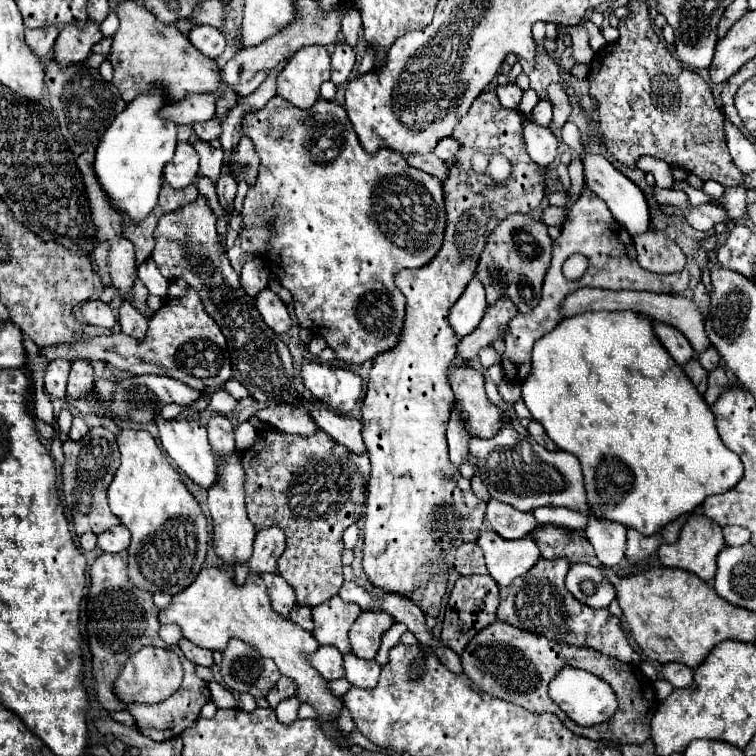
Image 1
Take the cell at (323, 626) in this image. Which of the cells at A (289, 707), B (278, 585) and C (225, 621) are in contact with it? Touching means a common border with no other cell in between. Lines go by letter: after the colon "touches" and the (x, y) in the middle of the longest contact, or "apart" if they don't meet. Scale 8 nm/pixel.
A: apart
B: apart
C: touches (315, 639)

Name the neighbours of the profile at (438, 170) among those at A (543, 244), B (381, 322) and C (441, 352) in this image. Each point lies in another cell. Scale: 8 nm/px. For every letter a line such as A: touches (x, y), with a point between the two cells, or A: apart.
A: apart
B: touches (422, 170)
C: touches (448, 173)

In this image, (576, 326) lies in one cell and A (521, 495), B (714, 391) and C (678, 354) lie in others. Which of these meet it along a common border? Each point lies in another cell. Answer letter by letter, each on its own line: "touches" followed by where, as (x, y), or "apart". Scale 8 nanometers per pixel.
A: touches (582, 474)
B: touches (705, 401)
C: touches (663, 345)

